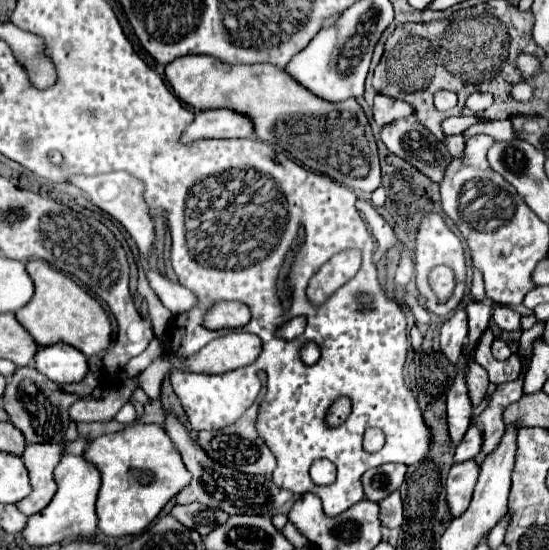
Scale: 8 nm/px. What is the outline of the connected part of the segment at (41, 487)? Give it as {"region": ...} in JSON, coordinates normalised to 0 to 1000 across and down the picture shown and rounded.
{"region":[[[56,805],[46,813],[38,835],[53,856],[60,896],[46,904],[46,911],[31,915],[31,925],[38,925],[38,933],[64,936],[93,915],[104,893],[97,853],[104,849],[111,827],[115,805]]]}

